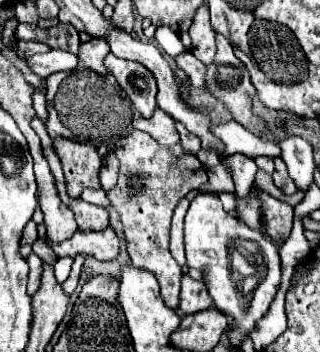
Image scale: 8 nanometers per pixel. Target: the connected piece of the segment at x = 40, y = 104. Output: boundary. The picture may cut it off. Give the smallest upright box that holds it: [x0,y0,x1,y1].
[33,85,48,125]

